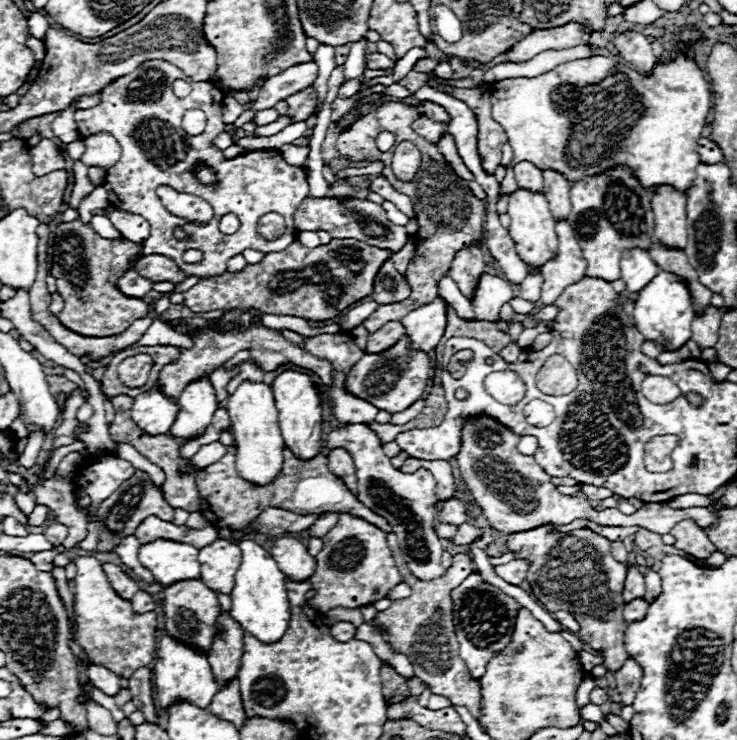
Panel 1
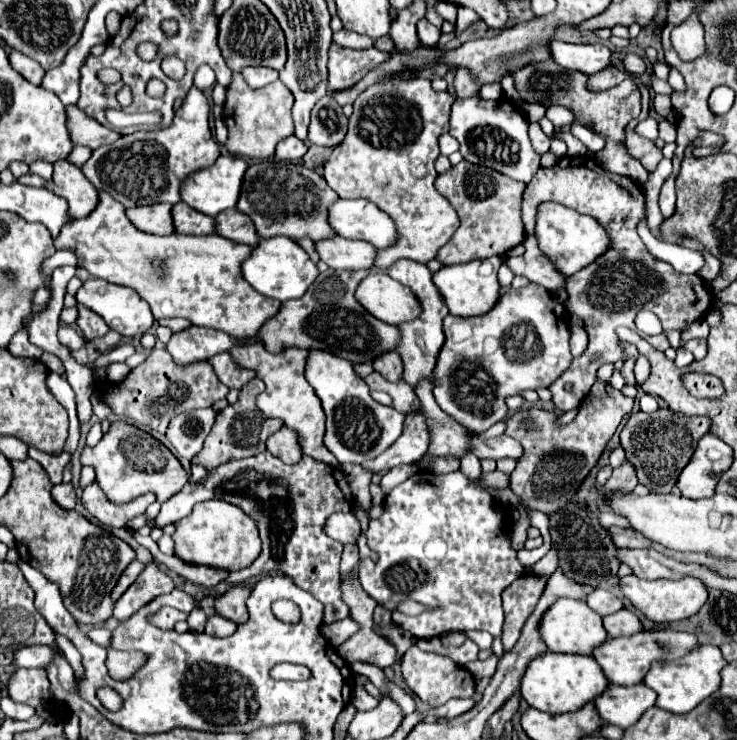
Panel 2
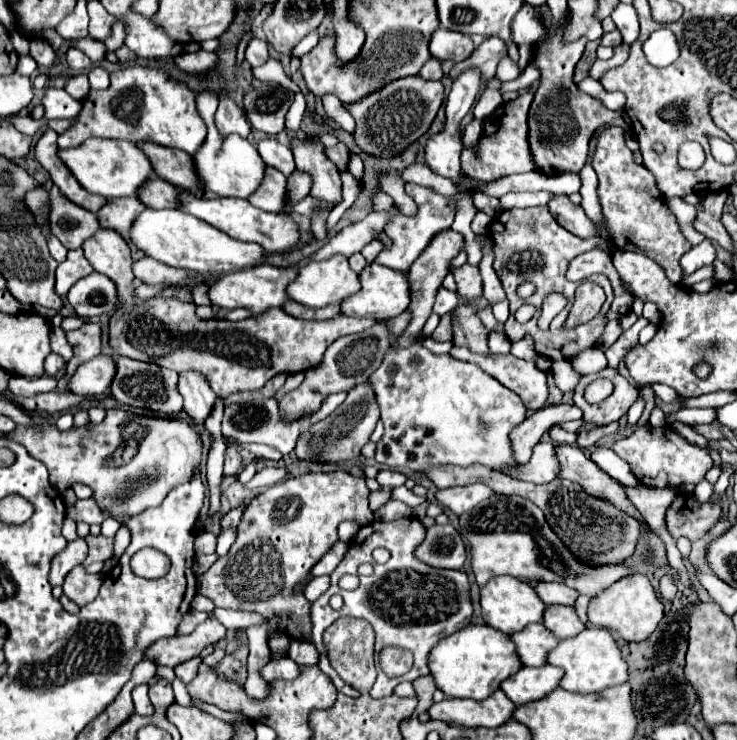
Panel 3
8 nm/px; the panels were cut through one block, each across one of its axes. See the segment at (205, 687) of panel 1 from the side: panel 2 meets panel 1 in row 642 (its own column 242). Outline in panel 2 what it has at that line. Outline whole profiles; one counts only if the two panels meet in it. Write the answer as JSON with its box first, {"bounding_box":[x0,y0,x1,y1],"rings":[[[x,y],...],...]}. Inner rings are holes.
{"bounding_box":[182,156,248,216],"rings":[[[220,156],[216,160],[214,166],[210,168],[204,168],[192,176],[188,176],[182,184],[182,200],[202,212],[202,214],[208,214],[208,216],[218,216],[222,210],[228,210],[228,208],[234,208],[236,202],[238,202],[238,196],[240,196],[240,188],[242,188],[242,180],[244,180],[244,172],[248,168],[248,162],[238,158],[238,156]]]}

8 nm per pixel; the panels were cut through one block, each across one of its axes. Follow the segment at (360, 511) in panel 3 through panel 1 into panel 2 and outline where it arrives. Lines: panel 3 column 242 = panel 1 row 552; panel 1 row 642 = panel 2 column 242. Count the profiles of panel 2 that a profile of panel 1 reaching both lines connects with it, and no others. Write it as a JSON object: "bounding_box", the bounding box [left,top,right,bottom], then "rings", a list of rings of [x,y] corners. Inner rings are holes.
{"bounding_box":[216,586,250,624],"rings":[[[234,586],[228,588],[218,600],[216,600],[216,612],[236,624],[244,624],[248,620],[248,610],[246,610],[246,598],[250,596],[248,586]]]}

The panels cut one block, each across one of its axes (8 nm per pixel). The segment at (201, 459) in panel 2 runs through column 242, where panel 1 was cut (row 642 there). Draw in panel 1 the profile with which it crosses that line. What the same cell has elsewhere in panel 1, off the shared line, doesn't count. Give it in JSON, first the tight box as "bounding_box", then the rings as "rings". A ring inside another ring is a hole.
{"bounding_box":[372,532,480,718],"rings":[[[392,532],[387,533],[386,540],[390,546],[396,546],[392,548],[392,552],[394,552],[398,570],[402,572],[402,580],[412,588],[412,594],[416,594],[418,606],[398,606],[398,600],[392,600],[390,608],[378,612],[372,622],[382,624],[386,628],[382,638],[392,646],[394,652],[400,652],[410,658],[414,666],[414,676],[422,678],[434,694],[442,694],[450,698],[452,704],[466,706],[474,718],[480,718],[480,706],[478,706],[480,704],[480,684],[478,680],[472,680],[468,676],[468,668],[464,660],[458,656],[458,640],[454,634],[452,600],[450,600],[450,592],[458,584],[462,584],[466,576],[474,572],[472,560],[466,554],[456,554],[454,564],[448,568],[448,572],[442,578],[432,580],[432,582],[420,582],[410,574],[406,562],[402,560],[402,552],[397,546],[397,536]]]}

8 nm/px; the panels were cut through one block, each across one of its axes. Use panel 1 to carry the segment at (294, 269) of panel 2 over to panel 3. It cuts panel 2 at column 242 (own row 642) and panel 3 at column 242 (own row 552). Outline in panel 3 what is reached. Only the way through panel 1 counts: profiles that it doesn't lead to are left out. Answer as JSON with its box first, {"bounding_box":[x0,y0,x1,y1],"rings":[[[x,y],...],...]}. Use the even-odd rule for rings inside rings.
{"bounding_box":[130,208,266,274],"rings":[[[146,208],[140,218],[136,218],[130,230],[130,242],[144,254],[176,268],[188,268],[194,272],[218,272],[230,274],[242,268],[260,266],[266,260],[266,250],[254,242],[242,242],[230,238],[226,232],[208,226],[200,218],[186,214],[182,210],[152,210]]]}

